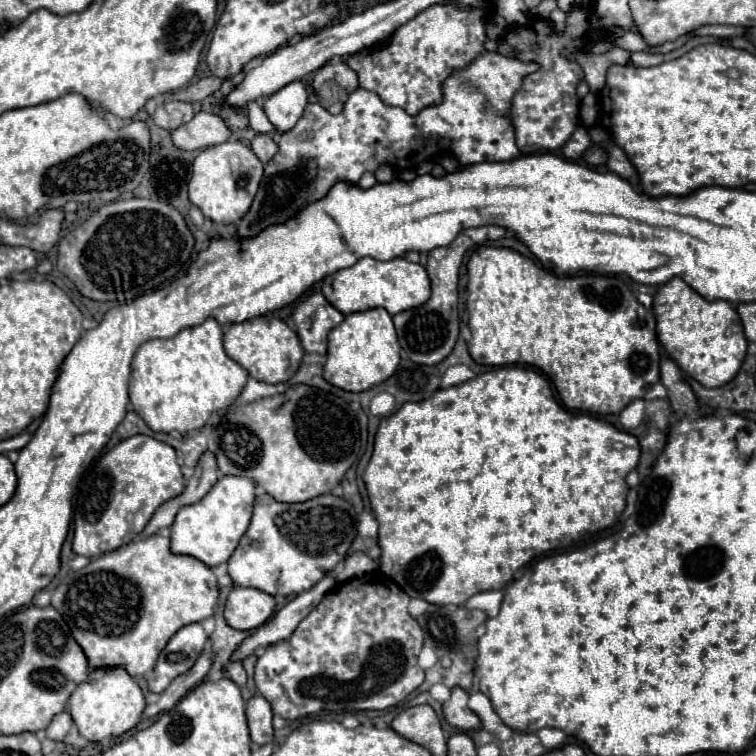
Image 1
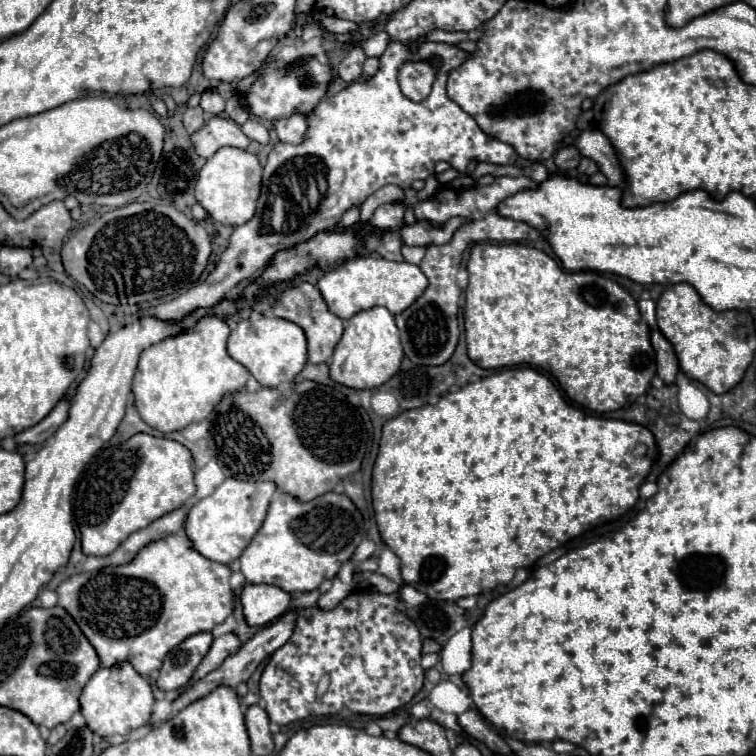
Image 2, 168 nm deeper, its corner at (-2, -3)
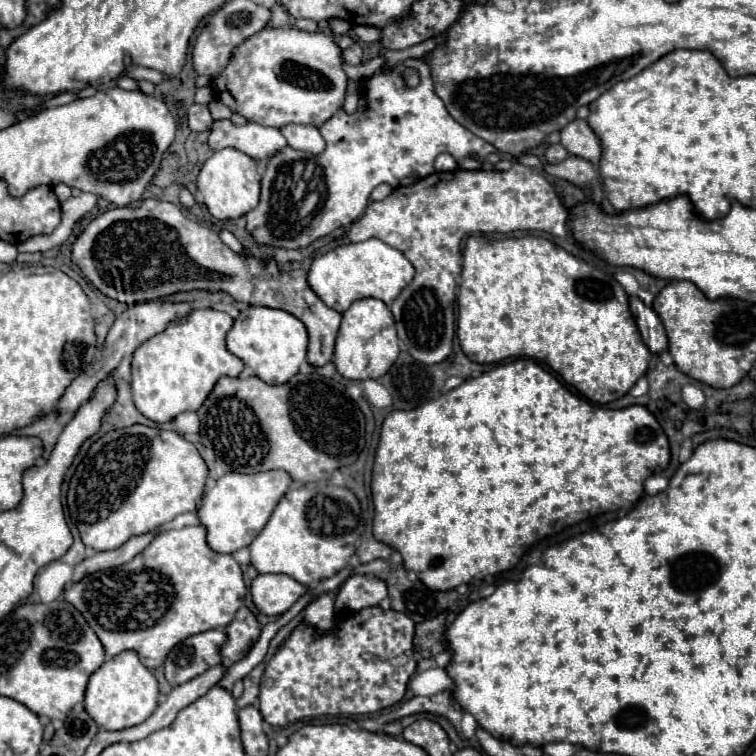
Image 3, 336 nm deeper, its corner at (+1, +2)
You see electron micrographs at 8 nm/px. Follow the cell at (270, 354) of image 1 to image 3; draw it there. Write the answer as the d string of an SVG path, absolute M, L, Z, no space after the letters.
M248 307L240 313L232 329L228 331L226 347L230 353L240 357L248 367L252 367L256 377L270 385L278 385L286 383L292 375L296 375L298 367L306 361L308 335L304 323L282 309Z

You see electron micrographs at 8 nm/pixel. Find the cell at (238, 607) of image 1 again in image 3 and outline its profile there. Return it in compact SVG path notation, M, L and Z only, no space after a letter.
M258 575L250 587L254 607L264 615L282 615L306 591L306 585L288 575Z

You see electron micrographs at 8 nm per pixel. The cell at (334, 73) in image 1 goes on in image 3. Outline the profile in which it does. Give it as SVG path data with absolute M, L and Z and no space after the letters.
M354 43L352 47L344 49L344 59L346 59L346 63L350 63L350 65L362 63L362 49L360 49L360 45Z

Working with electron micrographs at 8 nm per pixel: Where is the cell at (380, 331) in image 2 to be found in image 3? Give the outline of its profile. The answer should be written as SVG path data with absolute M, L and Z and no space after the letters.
M360 299L350 305L346 313L342 313L340 333L336 337L336 351L334 351L334 365L336 371L354 381L366 379L380 379L396 361L400 353L400 341L396 335L394 315L380 299Z

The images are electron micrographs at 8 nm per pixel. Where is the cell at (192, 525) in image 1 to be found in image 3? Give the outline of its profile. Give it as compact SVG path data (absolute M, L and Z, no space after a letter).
M266 471L254 475L226 473L214 487L206 489L198 507L200 525L206 529L206 541L216 553L236 553L252 543L272 515L280 497L288 491L292 479L286 471Z

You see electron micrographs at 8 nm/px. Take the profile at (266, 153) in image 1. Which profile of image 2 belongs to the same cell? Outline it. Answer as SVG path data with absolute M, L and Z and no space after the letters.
M247 120L245 124L241 124L241 130L243 130L251 140L255 140L255 142L261 142L261 144L267 144L267 142L269 142L269 132L267 132L267 128L265 128L261 122L257 122L257 120Z

